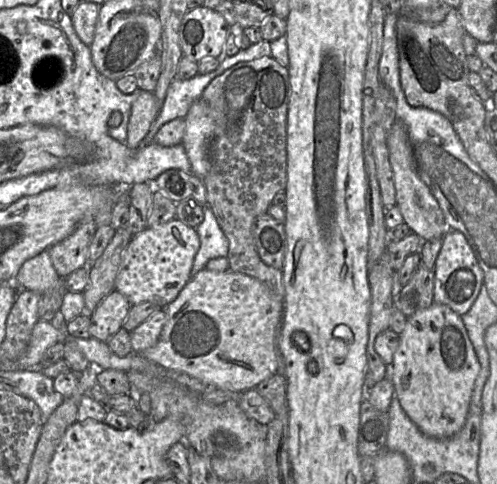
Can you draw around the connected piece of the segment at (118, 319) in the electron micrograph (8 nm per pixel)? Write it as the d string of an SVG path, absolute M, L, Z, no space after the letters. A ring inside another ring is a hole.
M116 290L112 291L89 314L91 319L89 329L91 337L107 342L122 328L131 306L124 295Z

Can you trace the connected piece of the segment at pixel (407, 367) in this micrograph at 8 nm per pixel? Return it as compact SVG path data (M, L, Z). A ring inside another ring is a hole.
M433 303L407 317L404 330L399 335L399 346L392 362L391 382L401 407L419 430L433 438L448 438L464 426L475 380L480 364L463 324L462 317L450 307Z

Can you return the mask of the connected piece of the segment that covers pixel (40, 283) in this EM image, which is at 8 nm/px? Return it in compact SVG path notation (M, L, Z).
M44 250L23 263L13 282L22 289L43 295L56 287L59 278L48 250Z

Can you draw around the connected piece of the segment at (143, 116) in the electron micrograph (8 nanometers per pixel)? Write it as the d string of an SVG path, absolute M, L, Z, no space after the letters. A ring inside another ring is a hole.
M142 91L132 103L131 114L127 127L126 146L136 150L139 143L149 132L160 109L156 97L152 92Z

